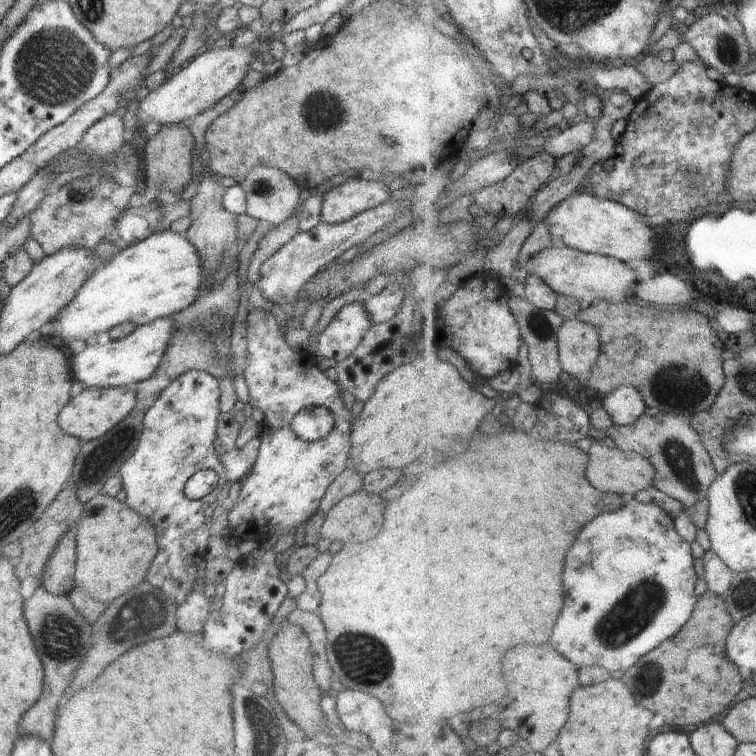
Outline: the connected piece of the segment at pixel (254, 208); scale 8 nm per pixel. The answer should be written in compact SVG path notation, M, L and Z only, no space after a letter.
M256 165L240 182L247 198L247 214L260 222L278 226L292 216L301 189L295 180L277 168Z

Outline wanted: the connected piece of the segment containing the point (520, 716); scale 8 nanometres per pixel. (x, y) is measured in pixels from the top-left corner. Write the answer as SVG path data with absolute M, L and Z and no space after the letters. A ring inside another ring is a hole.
M526 644L512 648L508 656L508 680L516 694L516 702L510 710L514 712L498 712L498 721L502 729L510 728L525 738L530 749L544 752L554 740L565 730L572 712L572 694L580 686L580 672L578 665L564 658L552 646L538 646ZM526 676L526 686L524 686Z

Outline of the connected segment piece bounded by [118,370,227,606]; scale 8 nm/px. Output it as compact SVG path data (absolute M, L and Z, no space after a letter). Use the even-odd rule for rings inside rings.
M191 370L178 375L145 412L143 429L138 446L120 467L119 474L126 492L126 502L133 511L145 516L154 525L158 552L152 559L145 580L152 586L161 588L171 596L177 606L183 603L188 593L196 587L194 583L198 564L204 560L208 538L211 535L206 526L204 510L216 500L218 492L227 482L227 476L215 453L214 440L217 439L217 424L220 416L220 387L217 378L206 371ZM210 468L219 475L218 485L205 497L189 500L183 492L184 484L192 474Z

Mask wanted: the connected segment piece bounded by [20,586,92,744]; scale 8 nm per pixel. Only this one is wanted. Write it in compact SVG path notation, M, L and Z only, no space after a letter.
M44 586L37 588L28 600L24 600L24 614L28 620L34 646L38 648L38 658L44 664L46 676L44 676L44 688L40 700L22 716L20 726L24 728L24 732L20 733L38 735L50 744L54 736L55 708L59 705L58 698L68 690L78 664L81 665L84 656L87 656L92 627L70 602L67 595L53 595Z

